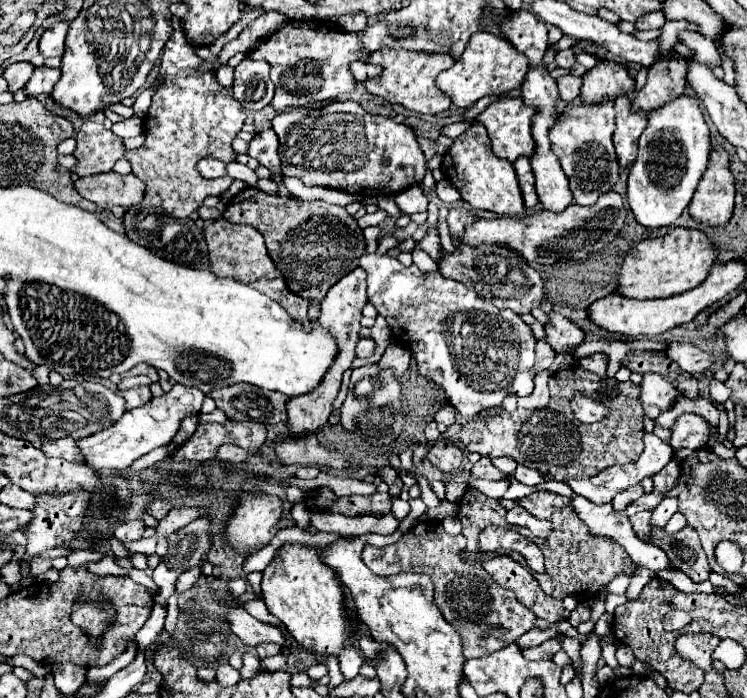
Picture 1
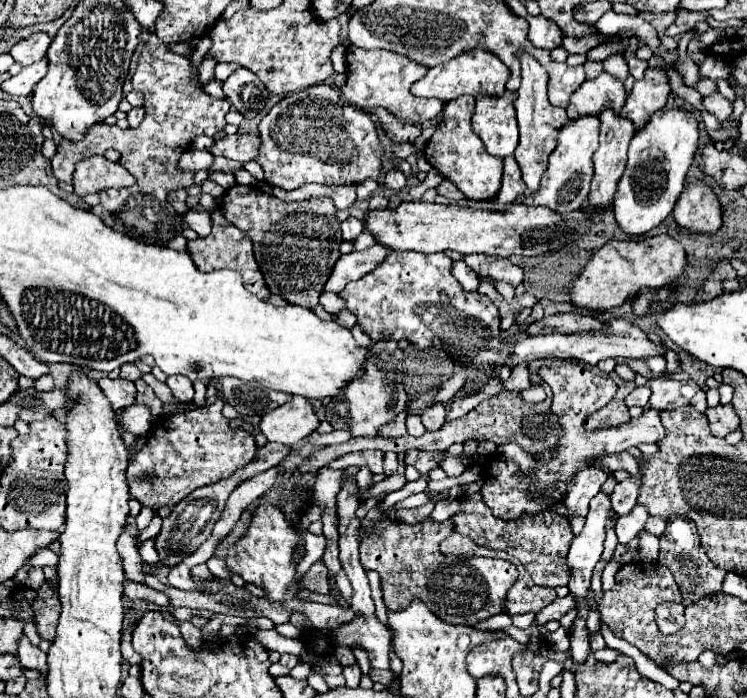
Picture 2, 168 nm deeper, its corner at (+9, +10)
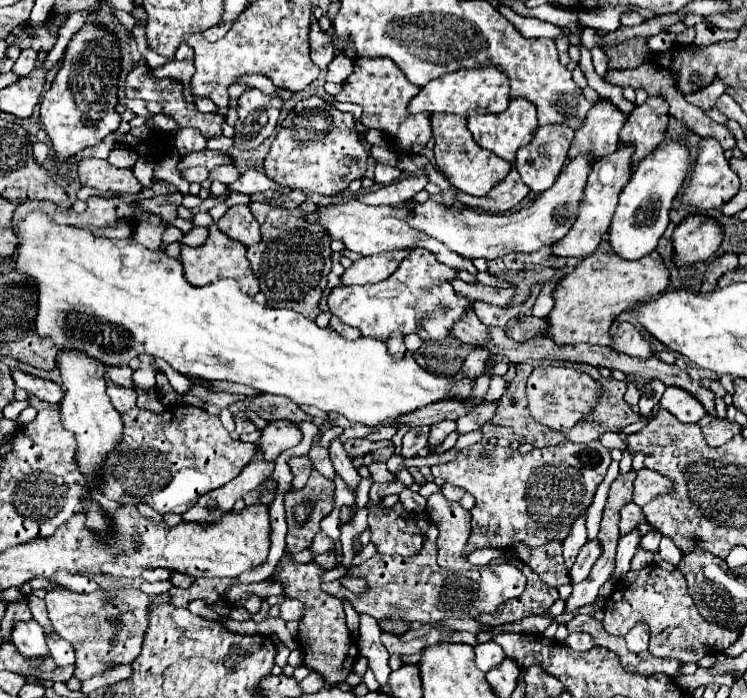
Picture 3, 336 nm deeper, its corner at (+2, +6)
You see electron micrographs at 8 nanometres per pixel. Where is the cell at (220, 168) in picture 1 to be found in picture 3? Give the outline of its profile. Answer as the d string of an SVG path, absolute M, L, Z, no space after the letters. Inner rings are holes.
M195 166L195 168L187 168L185 172L181 172L181 176L183 176L187 182L203 182L203 180L207 180L209 170L203 168L203 166Z

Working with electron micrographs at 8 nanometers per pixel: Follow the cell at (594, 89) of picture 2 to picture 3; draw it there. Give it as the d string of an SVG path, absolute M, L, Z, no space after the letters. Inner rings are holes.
M599 98L587 112L583 126L575 130L569 158L581 152L591 154L595 160L611 154L619 146L619 132L625 118L627 116L609 98Z

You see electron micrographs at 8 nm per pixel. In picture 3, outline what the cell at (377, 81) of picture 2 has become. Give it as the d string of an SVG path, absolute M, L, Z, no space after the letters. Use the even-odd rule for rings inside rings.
M357 58L353 74L345 80L343 90L335 98L339 102L355 102L355 104L363 106L361 122L367 128L385 130L385 134L389 138L393 138L391 144L399 146L395 150L405 152L405 154L417 154L423 150L423 146L431 138L429 112L409 114L409 110L407 110L411 98L419 90L421 90L419 86L411 84L407 80L407 76L401 70L397 70L397 64L393 64L391 58Z

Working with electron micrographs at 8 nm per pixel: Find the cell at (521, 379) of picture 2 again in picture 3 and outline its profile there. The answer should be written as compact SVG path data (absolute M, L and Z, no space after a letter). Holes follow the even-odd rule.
M481 402L473 406L473 410L461 418L457 418L457 430L461 434L467 434L471 430L479 430L487 420L493 418L499 402Z

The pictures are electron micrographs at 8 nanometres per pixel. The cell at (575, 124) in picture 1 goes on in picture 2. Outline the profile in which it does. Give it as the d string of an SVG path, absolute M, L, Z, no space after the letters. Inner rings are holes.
M584 116L578 120L570 120L562 130L558 130L558 146L550 154L548 168L542 174L542 184L530 198L524 198L522 204L546 206L558 214L568 214L584 208L590 192L590 182L594 176L592 154L598 148L598 126L598 116Z

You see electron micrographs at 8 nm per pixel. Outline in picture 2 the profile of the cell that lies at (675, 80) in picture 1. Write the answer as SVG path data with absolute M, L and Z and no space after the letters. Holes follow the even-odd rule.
M646 70L644 78L634 82L634 88L628 94L628 100L620 116L634 122L636 130L642 130L650 122L650 116L666 106L668 94L670 94L670 84L666 72Z

